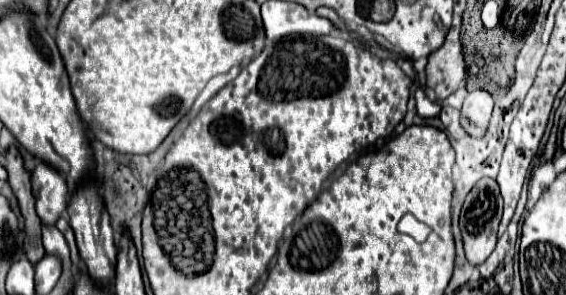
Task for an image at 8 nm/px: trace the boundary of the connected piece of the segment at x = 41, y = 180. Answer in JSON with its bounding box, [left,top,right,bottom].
[32,163,68,225]

